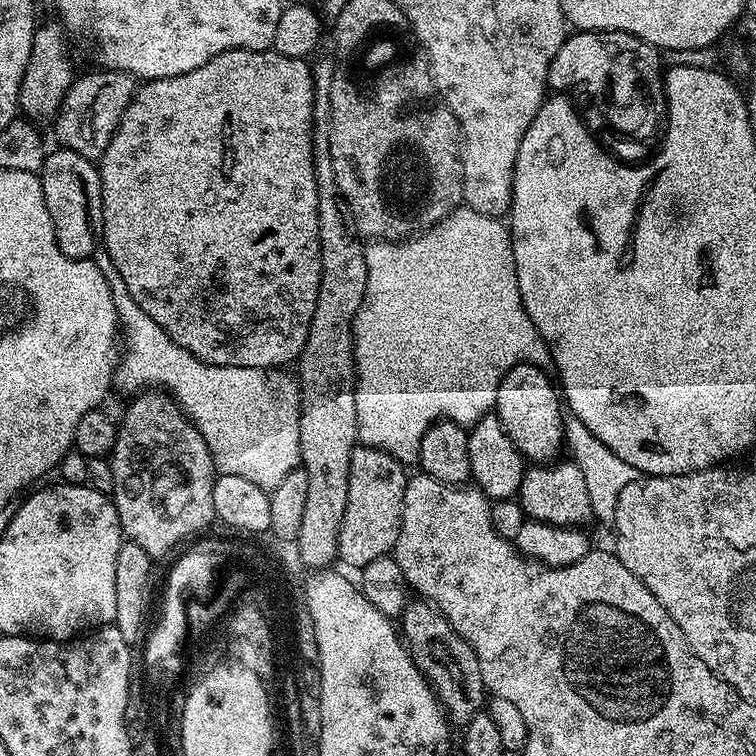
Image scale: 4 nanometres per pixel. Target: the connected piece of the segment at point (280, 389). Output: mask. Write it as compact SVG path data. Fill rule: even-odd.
M96 250L92 257L110 286L119 327L122 329L122 355L114 377L115 387L127 394L163 390L171 396L195 428L206 438L212 465L221 476L238 474L265 490L277 488L290 470L300 463L300 397L295 387L287 388L263 368L203 364L190 350L182 350L126 290L122 274L108 251Z

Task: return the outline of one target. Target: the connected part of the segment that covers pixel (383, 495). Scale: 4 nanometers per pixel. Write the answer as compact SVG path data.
M357 443L356 449L350 454L350 490L346 494L346 514L342 516L342 526L338 534L338 556L353 570L364 568L366 562L374 562L374 558L382 558L395 549L402 526L402 506L408 478L405 465L386 450Z

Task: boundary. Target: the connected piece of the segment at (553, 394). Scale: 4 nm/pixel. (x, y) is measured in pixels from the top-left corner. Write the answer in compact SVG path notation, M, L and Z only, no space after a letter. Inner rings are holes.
M536 364L514 366L502 378L494 401L494 414L502 422L506 434L510 434L510 442L514 442L528 462L555 461L565 447L566 412L562 407L562 396L553 377L548 377L546 373L543 367Z

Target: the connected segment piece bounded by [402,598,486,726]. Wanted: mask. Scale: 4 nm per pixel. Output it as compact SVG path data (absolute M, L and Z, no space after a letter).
M423 598L413 599L404 608L402 636L406 647L412 653L412 660L418 666L428 685L444 707L444 714L453 725L463 726L479 714L486 704L486 689L482 678L482 666L478 666L478 654L450 626L444 615Z

